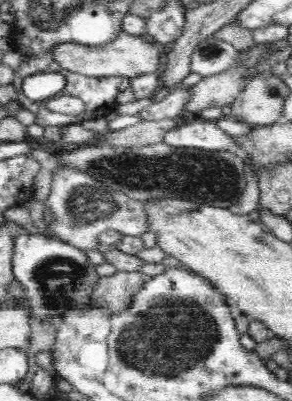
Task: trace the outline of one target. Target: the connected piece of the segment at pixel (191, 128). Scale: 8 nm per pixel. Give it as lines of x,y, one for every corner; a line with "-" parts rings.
198,116
196,119
174,130
168,131
162,143
170,147
200,148
207,150
227,149
239,155
235,145
231,143
230,136
219,129
216,121
206,121

